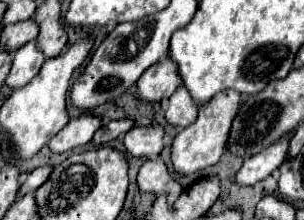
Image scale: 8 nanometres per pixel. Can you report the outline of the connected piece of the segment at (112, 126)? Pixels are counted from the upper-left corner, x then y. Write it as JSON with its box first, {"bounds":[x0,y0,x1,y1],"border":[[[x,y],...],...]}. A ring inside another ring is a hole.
{"bounds":[93,120,133,146],"border":[[[113,120],[105,126],[101,126],[95,136],[93,136],[93,146],[103,146],[103,144],[109,144],[113,140],[117,140],[119,136],[123,136],[125,132],[129,132],[133,128],[133,120]]]}

